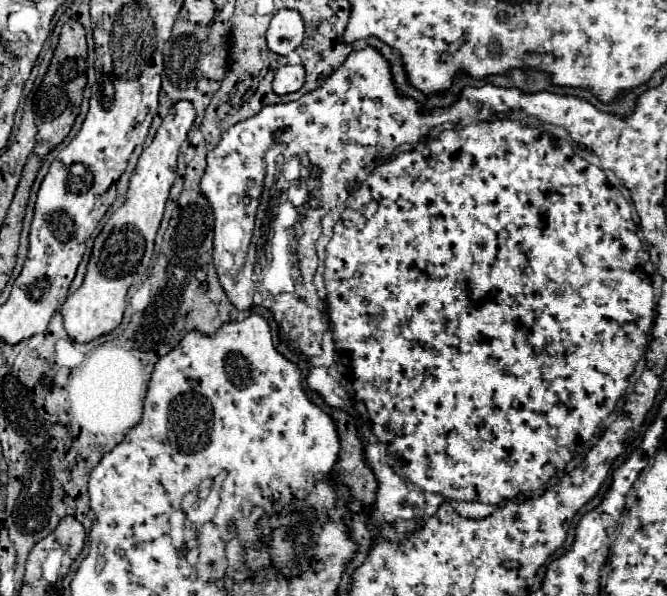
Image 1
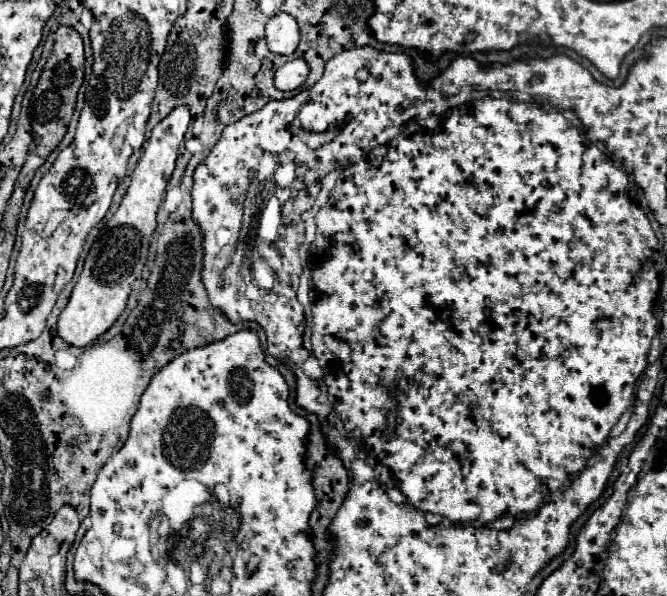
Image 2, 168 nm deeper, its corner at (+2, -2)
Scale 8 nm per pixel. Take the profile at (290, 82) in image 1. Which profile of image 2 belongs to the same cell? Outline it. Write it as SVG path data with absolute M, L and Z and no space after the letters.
M294 58L276 70L274 86L282 92L290 92L290 90L300 88L304 84L306 76L308 76L308 64L300 58Z

